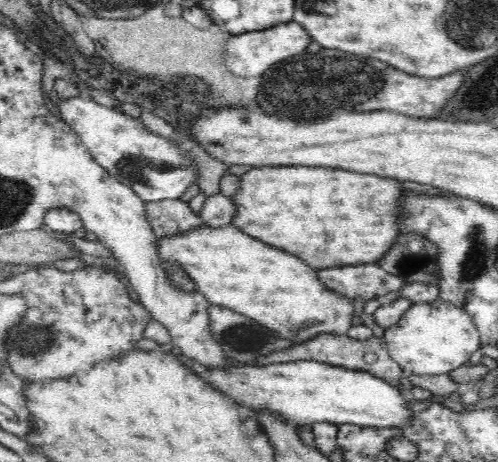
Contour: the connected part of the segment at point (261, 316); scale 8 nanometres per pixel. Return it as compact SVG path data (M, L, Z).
M204 225L175 235L158 239L162 263L177 262L181 269L189 274L197 290L201 291L211 304L241 312L248 319L276 331L282 337L298 339L298 344L316 338L322 333L346 335L348 328L352 327L350 322L354 316L354 306L348 300L340 298L338 296L340 291L328 287L318 277L318 270L314 270L304 260L298 259L298 256L254 239L234 225L218 228Z

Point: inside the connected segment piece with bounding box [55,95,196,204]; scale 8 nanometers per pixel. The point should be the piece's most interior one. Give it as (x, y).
(151, 166)

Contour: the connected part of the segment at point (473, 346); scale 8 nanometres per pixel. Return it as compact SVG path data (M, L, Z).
M442 298L410 305L397 324L385 329L383 339L390 356L403 368L403 372L430 377L448 375L481 346L481 334L473 319L463 309Z

